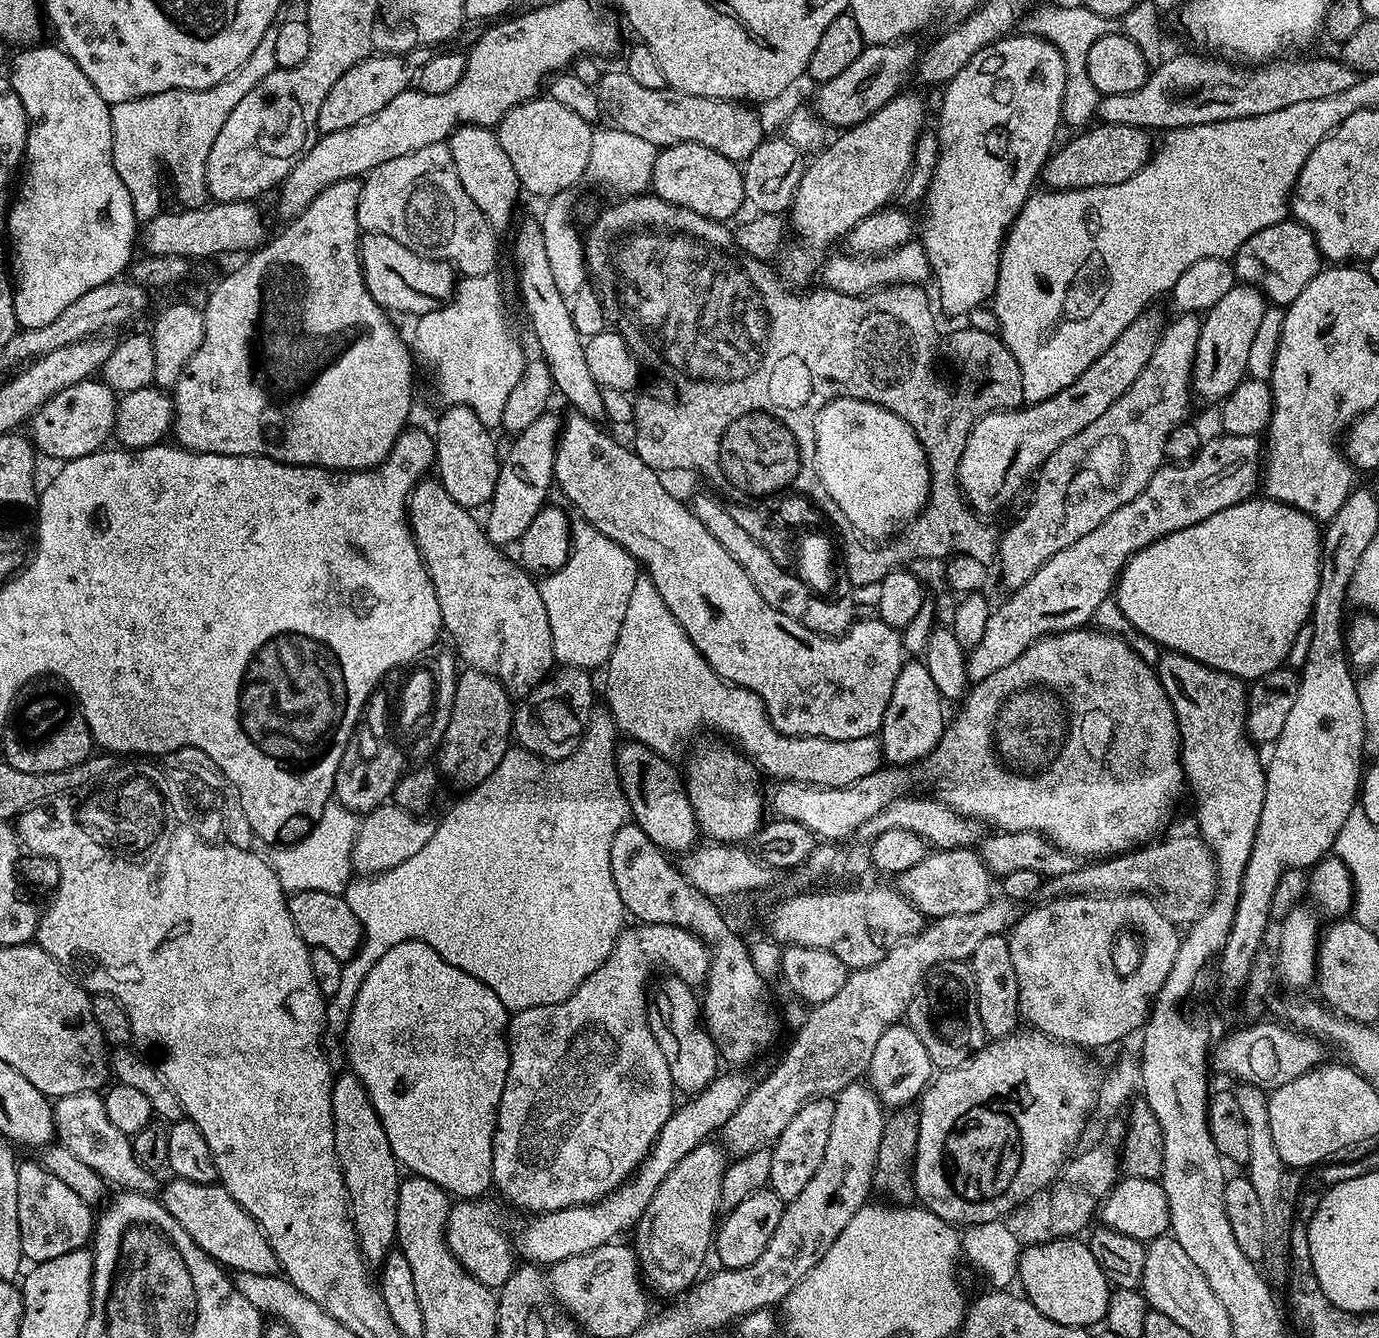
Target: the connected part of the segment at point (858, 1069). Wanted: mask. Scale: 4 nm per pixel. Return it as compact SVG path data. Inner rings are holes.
M992 898L986 906L982 906L982 910L974 910L974 914L935 917L931 922L925 923L917 936L910 936L902 943L895 944L884 955L882 962L874 962L874 966L849 971L846 986L842 986L831 999L815 1005L809 1011L806 1022L793 1033L794 1038L782 1062L773 1068L761 1084L753 1083L752 1091L744 1099L742 1106L738 1106L734 1114L730 1114L730 1122L726 1122L722 1129L723 1147L736 1158L759 1148L768 1148L776 1141L778 1134L786 1130L790 1118L794 1118L794 1114L802 1110L806 1101L841 1092L844 1089L844 1076L863 1077L868 1071L870 1058L874 1058L874 1046L878 1046L878 1038L882 1038L889 1024L897 1023L907 1013L917 988L925 975L931 972L932 967L951 960L967 961L987 936L1005 935L1018 919L1016 908L1018 904L1015 900Z

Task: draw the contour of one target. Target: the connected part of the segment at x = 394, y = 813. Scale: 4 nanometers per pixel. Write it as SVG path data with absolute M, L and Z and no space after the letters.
M380 804L373 812L367 813L359 825L359 832L352 850L352 871L361 877L384 873L392 867L402 864L406 858L418 854L426 842L430 842L430 834L434 834L436 820L424 814L402 810L397 804Z

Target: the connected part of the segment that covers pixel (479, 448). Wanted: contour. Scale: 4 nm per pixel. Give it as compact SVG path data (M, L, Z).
M453 404L444 408L440 421L436 424L434 439L436 442L435 471L438 473L440 485L458 502L458 506L469 510L483 509L494 494L494 486L498 482L498 470L501 457L496 456L496 440L493 433L482 424L474 410L466 405Z

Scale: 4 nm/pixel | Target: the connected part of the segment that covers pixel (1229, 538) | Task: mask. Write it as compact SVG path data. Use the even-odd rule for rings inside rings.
M1264 498L1260 501L1256 499L1243 500L1240 504L1218 510L1218 514L1210 514L1210 518L1194 526L1186 526L1186 530L1178 530L1158 538L1150 546L1146 546L1141 552L1129 558L1128 565L1120 572L1120 578L1114 589L1116 605L1141 635L1154 641L1161 649L1181 652L1183 656L1194 658L1214 670L1222 670L1231 676L1238 676L1245 682L1251 682L1260 676L1270 674L1287 661L1295 635L1304 624L1309 623L1312 614L1314 598L1318 594L1322 551L1322 532L1317 521L1312 517L1307 516L1305 512L1299 512L1297 508L1292 508L1288 504L1280 504L1277 500Z

